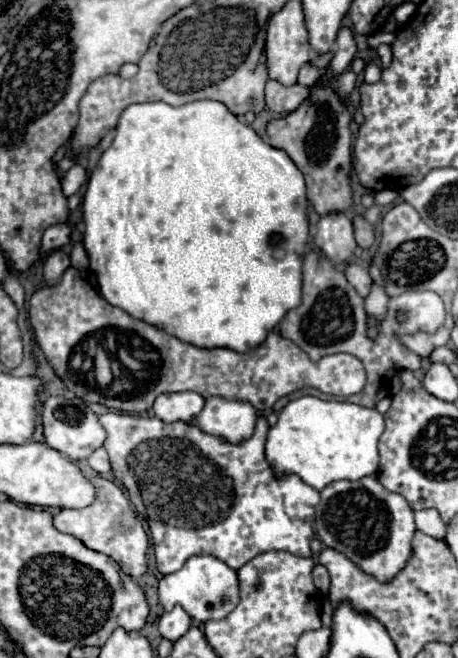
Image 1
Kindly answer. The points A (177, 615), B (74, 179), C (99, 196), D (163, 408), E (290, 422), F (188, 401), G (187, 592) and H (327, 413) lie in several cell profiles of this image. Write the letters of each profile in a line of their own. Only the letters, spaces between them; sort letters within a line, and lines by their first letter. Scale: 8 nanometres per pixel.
A
B
C
D F
E H
G

